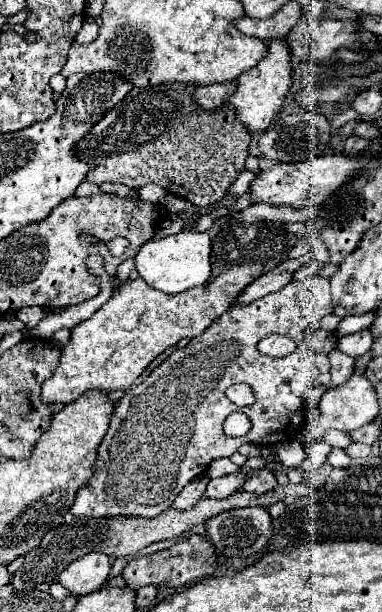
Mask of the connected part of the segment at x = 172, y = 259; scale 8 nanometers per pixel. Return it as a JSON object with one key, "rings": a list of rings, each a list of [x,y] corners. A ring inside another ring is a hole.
{"rings":[[[181,231],[177,235],[169,235],[159,241],[143,243],[139,253],[135,255],[135,269],[151,287],[175,295],[207,283],[211,275],[211,249],[213,241],[207,233]]]}

